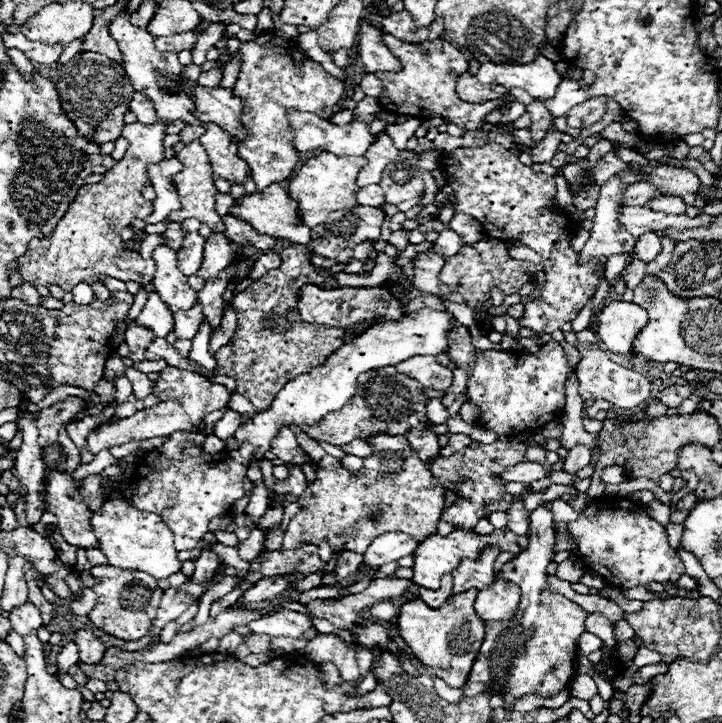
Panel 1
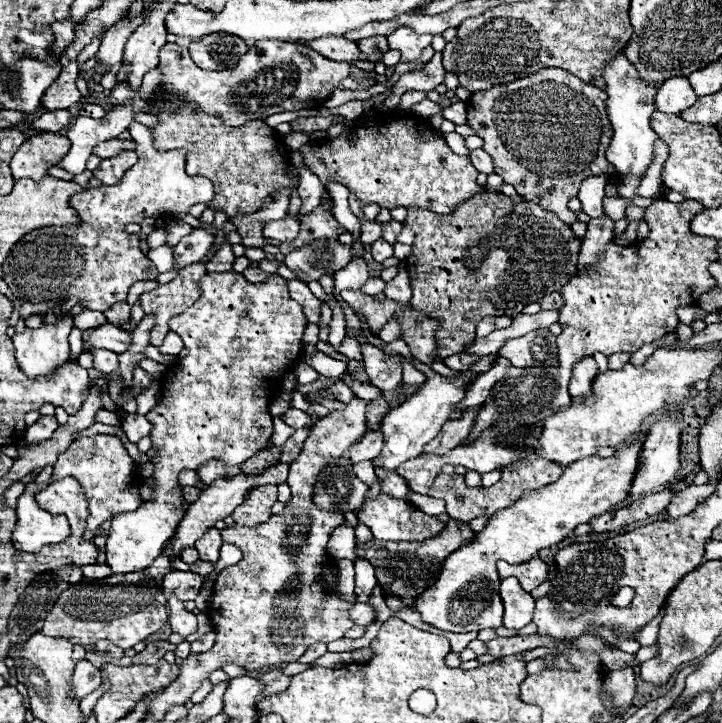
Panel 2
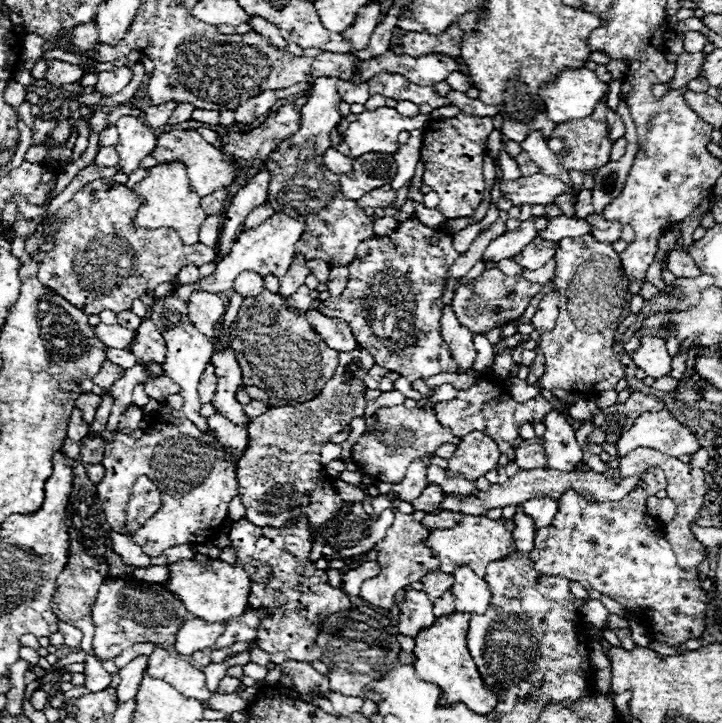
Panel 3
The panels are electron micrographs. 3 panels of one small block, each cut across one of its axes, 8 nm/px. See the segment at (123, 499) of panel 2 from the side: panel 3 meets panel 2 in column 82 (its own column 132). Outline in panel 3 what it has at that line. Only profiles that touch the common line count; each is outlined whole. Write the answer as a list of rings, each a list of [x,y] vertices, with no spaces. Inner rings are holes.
[[[162,398],[158,410],[148,420],[148,428],[140,438],[126,436],[116,430],[114,440],[104,444],[104,478],[96,486],[98,502],[102,504],[106,522],[112,530],[128,534],[126,506],[130,500],[132,484],[140,476],[156,482],[162,506],[146,520],[132,540],[142,546],[150,558],[160,556],[166,548],[183,544],[204,544],[212,541],[213,535],[228,518],[228,504],[238,494],[236,484],[236,450],[226,452],[220,446],[216,434],[210,430],[200,432],[182,410],[172,410],[168,400]]]

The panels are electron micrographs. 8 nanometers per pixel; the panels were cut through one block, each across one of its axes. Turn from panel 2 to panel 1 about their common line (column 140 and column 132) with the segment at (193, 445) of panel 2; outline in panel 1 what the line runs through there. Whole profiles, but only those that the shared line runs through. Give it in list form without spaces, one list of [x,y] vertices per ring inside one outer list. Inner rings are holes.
[[[114,492],[106,498],[106,502],[92,514],[92,528],[100,542],[102,554],[108,558],[110,566],[118,566],[122,570],[140,570],[148,572],[154,578],[168,578],[170,574],[180,572],[182,562],[176,558],[174,534],[162,522],[160,516],[136,510],[128,504],[122,492]]]

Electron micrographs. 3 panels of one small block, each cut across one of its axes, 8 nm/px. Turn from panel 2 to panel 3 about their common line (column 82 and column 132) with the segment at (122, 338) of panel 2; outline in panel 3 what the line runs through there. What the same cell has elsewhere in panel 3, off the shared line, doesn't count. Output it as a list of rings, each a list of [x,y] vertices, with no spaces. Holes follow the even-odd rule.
[[[98,324],[94,326],[94,332],[96,332],[96,338],[108,346],[108,348],[118,348],[118,350],[124,350],[130,346],[132,338],[134,338],[134,332],[130,332],[128,328],[120,326],[120,324]]]

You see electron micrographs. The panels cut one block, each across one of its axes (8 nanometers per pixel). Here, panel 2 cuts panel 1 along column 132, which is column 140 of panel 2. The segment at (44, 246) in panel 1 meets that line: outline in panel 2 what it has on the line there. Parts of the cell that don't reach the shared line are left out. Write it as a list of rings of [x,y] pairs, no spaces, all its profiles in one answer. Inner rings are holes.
[[[130,130],[132,140],[136,142],[136,154],[138,162],[120,178],[118,184],[114,186],[100,186],[100,188],[90,188],[80,194],[74,194],[70,198],[70,206],[80,214],[82,224],[80,226],[48,226],[34,230],[32,234],[26,234],[20,244],[12,248],[8,254],[6,262],[2,264],[4,270],[4,280],[8,282],[10,290],[14,296],[22,302],[20,316],[28,318],[32,314],[60,314],[62,310],[68,308],[68,302],[84,302],[86,308],[104,312],[112,304],[126,300],[128,290],[134,282],[144,282],[144,280],[156,280],[158,270],[156,266],[140,252],[138,240],[128,240],[130,234],[124,232],[124,226],[128,222],[140,222],[148,216],[152,218],[162,218],[170,216],[176,218],[176,212],[188,212],[192,204],[206,204],[214,196],[214,188],[208,180],[204,178],[190,178],[184,168],[186,168],[186,150],[156,150],[154,148],[154,136],[152,130]]]

